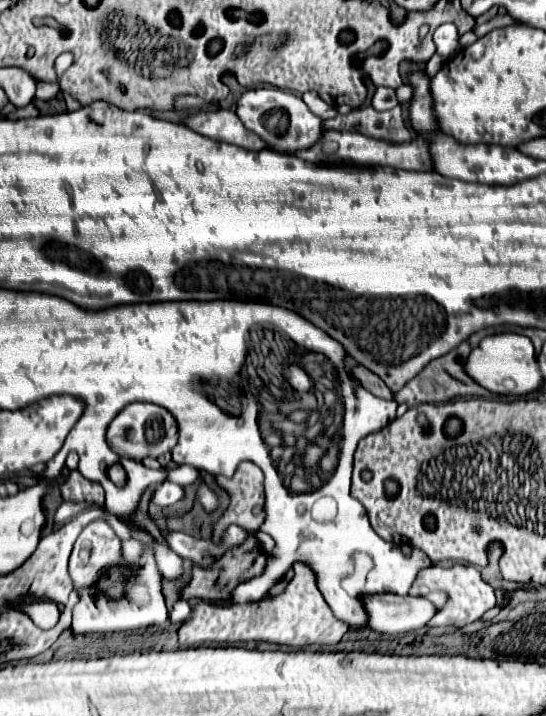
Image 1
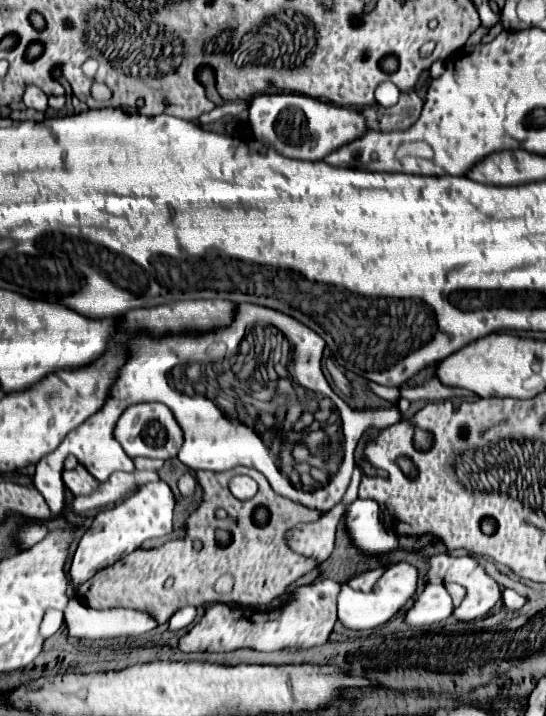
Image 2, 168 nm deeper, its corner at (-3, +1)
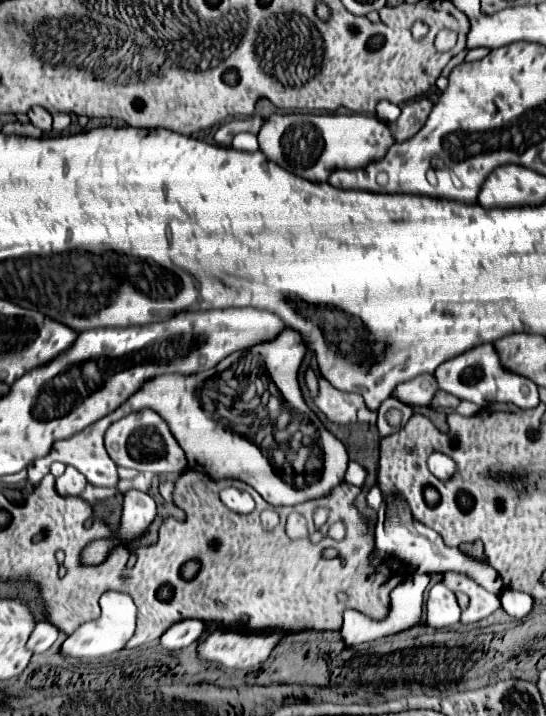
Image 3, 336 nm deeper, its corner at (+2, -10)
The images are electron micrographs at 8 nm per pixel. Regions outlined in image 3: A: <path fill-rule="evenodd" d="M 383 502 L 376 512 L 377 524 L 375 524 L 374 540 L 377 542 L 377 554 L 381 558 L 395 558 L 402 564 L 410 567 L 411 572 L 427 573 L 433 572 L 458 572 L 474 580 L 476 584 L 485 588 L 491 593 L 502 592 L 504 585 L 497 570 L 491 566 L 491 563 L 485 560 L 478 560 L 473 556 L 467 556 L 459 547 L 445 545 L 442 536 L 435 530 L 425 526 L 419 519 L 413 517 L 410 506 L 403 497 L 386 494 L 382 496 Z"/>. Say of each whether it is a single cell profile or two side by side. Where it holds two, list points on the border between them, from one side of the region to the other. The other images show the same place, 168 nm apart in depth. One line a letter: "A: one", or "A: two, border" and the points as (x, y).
A: one

